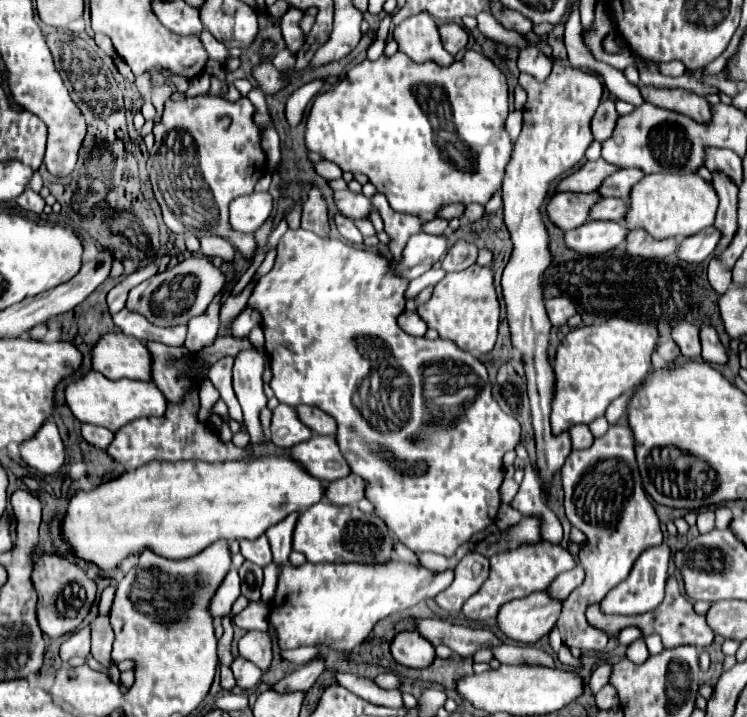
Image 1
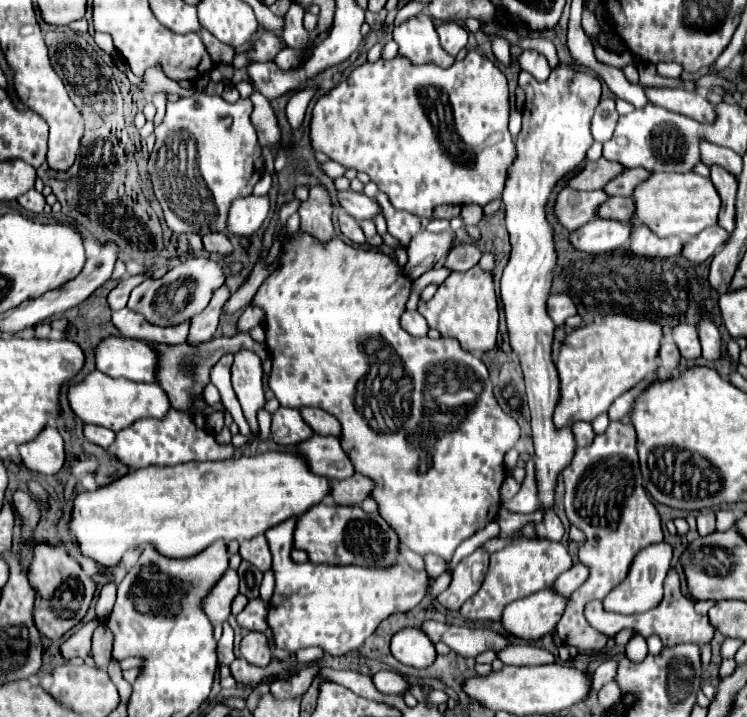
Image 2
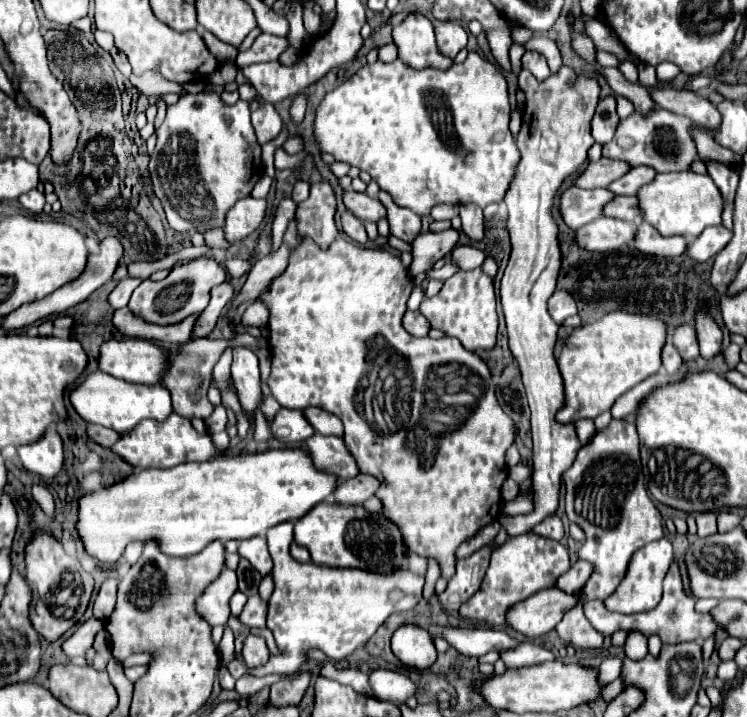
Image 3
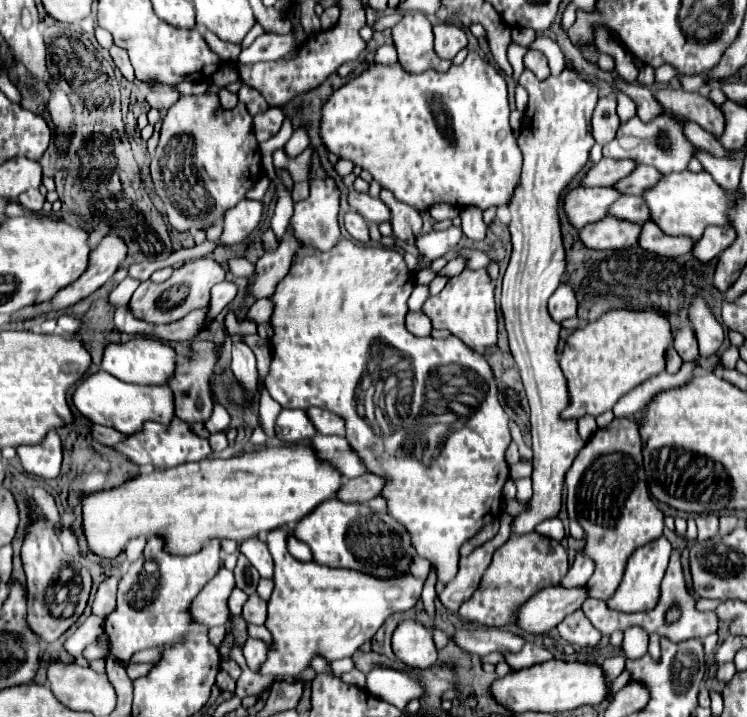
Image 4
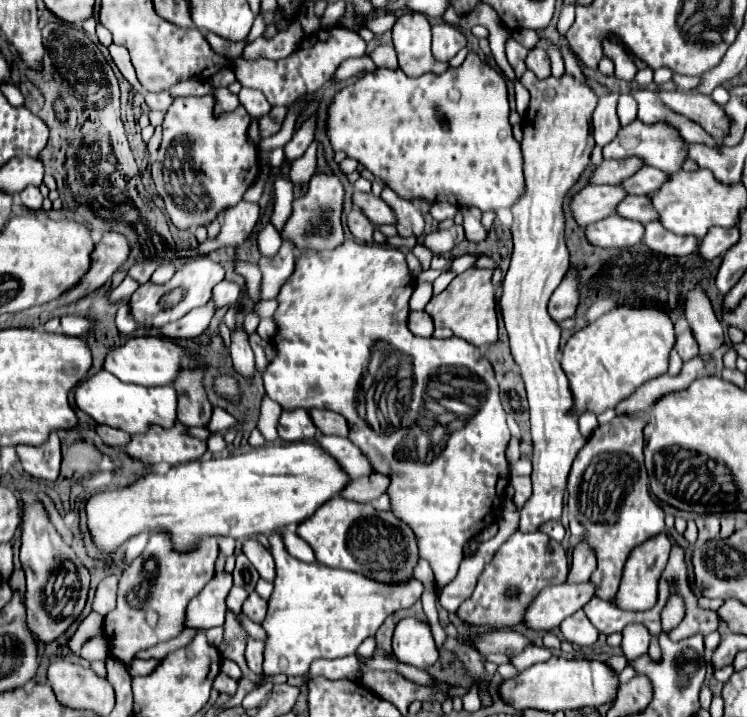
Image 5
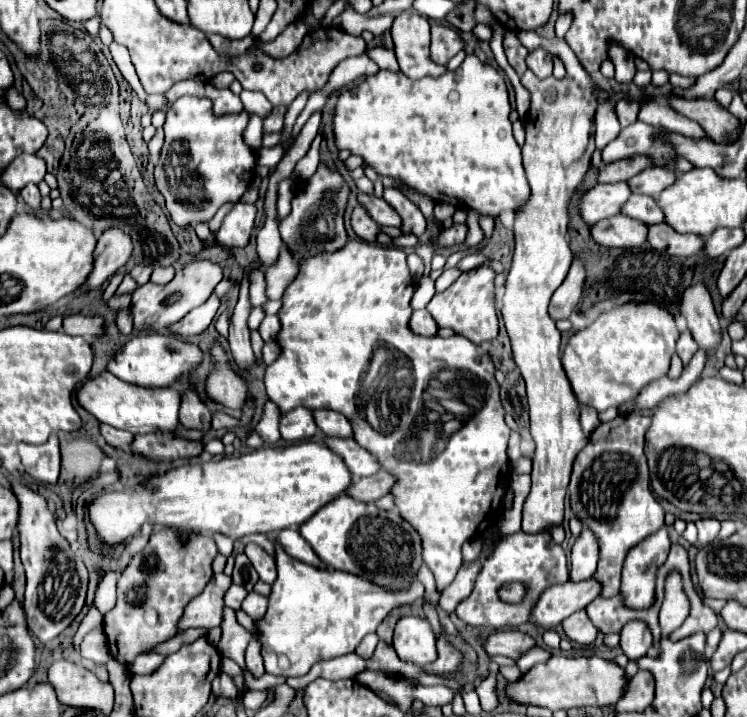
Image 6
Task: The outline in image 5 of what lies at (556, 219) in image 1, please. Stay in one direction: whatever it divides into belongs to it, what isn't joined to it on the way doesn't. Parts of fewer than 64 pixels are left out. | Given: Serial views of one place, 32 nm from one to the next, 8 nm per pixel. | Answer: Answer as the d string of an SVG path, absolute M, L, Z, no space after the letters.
M586 186L570 202L572 216L580 228L612 214L612 208L626 196L620 186Z

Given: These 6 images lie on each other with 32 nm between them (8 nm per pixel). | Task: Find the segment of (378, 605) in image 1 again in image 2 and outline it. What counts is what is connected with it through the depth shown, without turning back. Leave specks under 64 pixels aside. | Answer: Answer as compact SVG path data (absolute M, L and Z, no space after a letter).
M296 516L276 524L266 532L274 558L276 590L270 600L268 626L274 632L278 648L296 652L298 648L320 646L322 650L342 656L364 644L376 626L394 612L414 608L420 600L436 598L448 588L452 574L430 578L426 570L414 570L408 564L392 564L388 568L366 566L334 566L334 564L294 564L290 557L293 547Z

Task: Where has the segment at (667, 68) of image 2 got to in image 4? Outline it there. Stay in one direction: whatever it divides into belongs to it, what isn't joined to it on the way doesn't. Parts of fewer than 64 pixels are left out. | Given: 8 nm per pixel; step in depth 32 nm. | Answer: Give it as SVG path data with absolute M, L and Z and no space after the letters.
M662 64L660 68L656 68L656 82L662 82L662 84L668 84L674 76L678 74L678 70L670 64Z

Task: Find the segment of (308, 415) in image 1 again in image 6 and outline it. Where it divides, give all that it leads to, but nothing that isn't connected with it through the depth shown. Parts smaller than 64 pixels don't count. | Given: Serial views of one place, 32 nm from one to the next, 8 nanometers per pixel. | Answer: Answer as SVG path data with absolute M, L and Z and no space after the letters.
M314 410L314 420L316 426L326 434L326 436L340 436L340 438L348 438L352 434L352 426L348 424L348 420L334 410Z

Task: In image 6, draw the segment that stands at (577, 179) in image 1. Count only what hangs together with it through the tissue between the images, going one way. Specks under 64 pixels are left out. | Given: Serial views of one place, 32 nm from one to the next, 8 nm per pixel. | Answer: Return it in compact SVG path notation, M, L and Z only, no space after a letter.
M632 156L632 158L616 160L616 162L604 164L598 170L598 182L600 184L624 182L624 180L630 180L632 176L636 176L636 172L642 172L648 166L652 166L652 164L648 164L648 158L646 156Z

